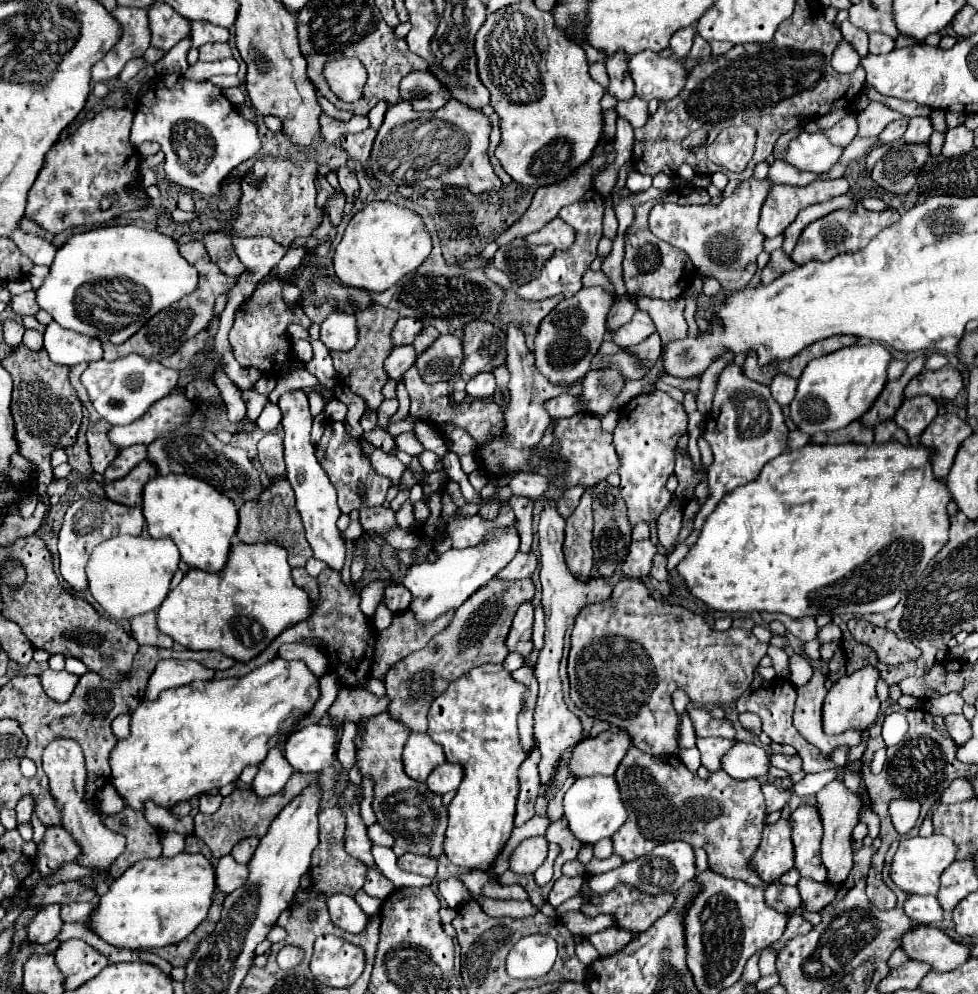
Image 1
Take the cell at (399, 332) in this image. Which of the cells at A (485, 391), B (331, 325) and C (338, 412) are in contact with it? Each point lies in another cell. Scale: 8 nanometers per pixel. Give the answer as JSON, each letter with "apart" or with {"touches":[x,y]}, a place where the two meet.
{"A":"apart","B":"apart","C":"apart"}

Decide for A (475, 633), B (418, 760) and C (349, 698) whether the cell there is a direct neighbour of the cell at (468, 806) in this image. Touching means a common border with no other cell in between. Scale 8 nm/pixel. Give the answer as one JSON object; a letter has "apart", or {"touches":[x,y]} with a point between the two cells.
{"A":{"touches":[450,683]},"B":{"touches":[438,744]},"C":"apart"}

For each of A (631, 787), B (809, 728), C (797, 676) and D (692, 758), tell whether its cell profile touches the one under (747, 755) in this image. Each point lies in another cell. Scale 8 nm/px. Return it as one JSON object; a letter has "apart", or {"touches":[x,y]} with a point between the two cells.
{"A":{"touches":[737,778]},"B":"apart","C":"apart","D":"apart"}

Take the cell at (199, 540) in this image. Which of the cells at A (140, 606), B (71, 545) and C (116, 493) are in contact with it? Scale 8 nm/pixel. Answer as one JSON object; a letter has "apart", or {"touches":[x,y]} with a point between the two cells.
{"A":{"touches":[170,540]},"B":{"touches":[144,519]},"C":{"touches":[142,489]}}

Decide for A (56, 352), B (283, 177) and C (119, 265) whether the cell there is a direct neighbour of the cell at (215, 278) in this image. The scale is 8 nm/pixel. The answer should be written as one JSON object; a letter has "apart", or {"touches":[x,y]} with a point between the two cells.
{"A":{"touches":[102,349]},"B":{"touches":[214,261]},"C":{"touches":[169,304]}}

